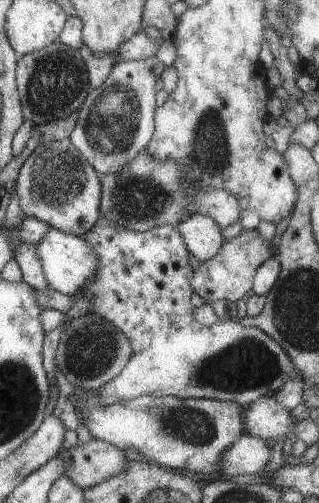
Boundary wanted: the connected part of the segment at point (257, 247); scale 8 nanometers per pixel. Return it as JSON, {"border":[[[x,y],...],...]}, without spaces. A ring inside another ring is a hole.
{"border":[[[255,229],[241,230],[237,237],[224,241],[221,250],[209,261],[199,263],[199,268],[194,271],[192,287],[205,303],[212,304],[217,300],[231,301],[242,304],[248,297],[248,291],[253,284],[255,271],[267,258],[274,256],[269,253],[270,246],[262,242]]]}

